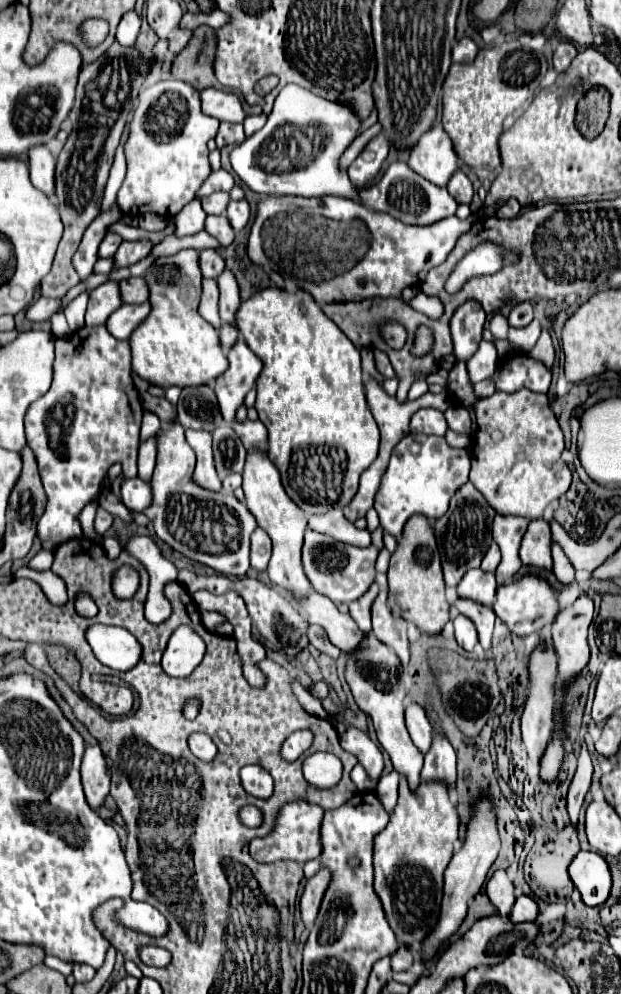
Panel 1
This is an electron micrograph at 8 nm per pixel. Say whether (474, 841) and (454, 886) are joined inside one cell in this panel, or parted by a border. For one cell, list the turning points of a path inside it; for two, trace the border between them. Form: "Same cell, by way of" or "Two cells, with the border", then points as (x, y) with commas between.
Same cell, by way of (468, 868)

